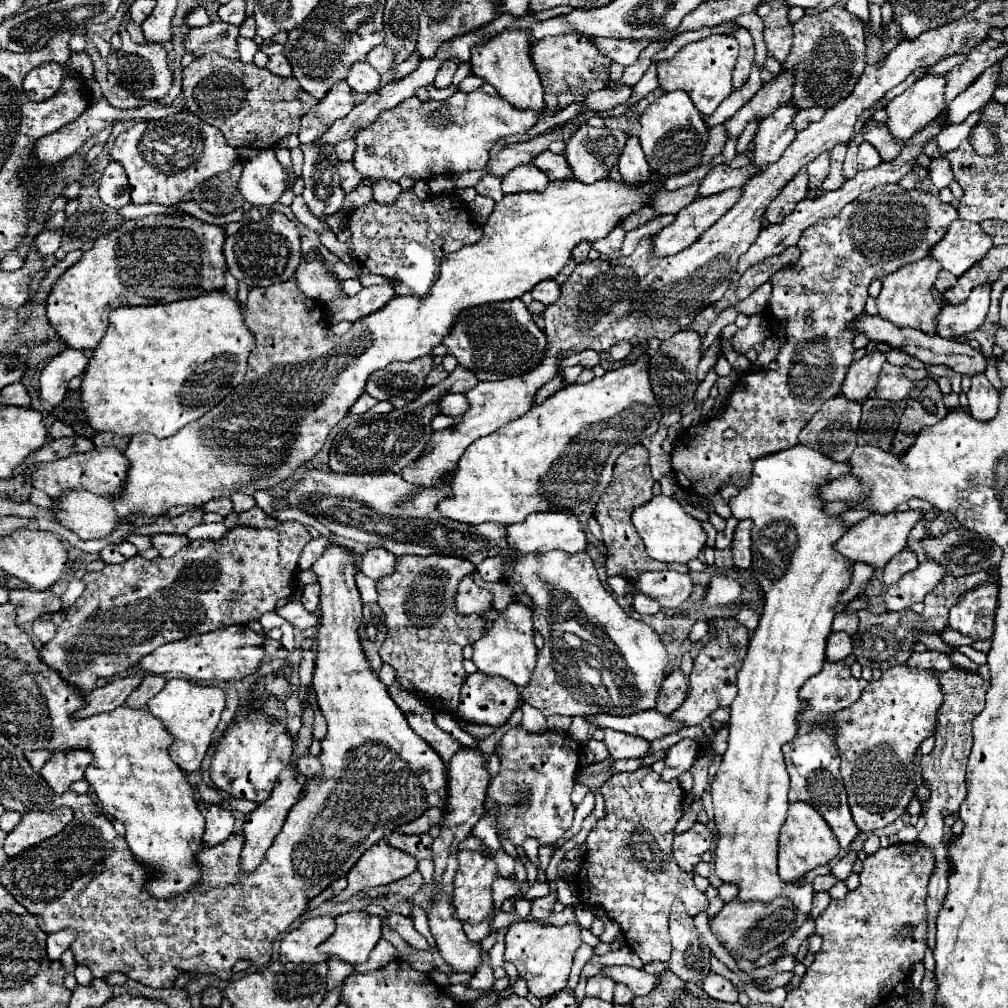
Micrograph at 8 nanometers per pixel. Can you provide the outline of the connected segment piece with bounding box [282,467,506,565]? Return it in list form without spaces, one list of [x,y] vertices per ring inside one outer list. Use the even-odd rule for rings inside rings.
[[[308,469],[306,475],[286,491],[282,497],[288,507],[302,509],[304,513],[316,517],[324,527],[328,527],[334,535],[354,539],[360,543],[380,543],[390,553],[402,557],[402,555],[452,555],[472,561],[474,565],[482,563],[486,557],[498,555],[506,547],[506,527],[498,523],[482,523],[482,525],[462,525],[452,519],[444,519],[436,505],[440,499],[444,499],[442,489],[422,489],[418,491],[414,485],[406,483],[400,473],[378,473],[378,475],[346,475],[346,473],[334,473],[334,471],[322,471],[322,469]],[[416,493],[414,501],[404,501],[406,495]]]

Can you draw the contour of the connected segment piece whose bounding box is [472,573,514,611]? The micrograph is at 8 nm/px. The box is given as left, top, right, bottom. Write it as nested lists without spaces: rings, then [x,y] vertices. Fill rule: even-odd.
[[[474,573],[472,577],[474,577],[474,581],[478,583],[478,587],[488,589],[488,591],[494,595],[494,603],[496,603],[496,607],[498,607],[500,611],[504,611],[504,609],[514,601],[514,589],[510,587],[510,583],[506,583],[506,581],[486,583],[486,581],[482,581],[482,579],[480,579],[480,575],[478,575],[478,573]]]

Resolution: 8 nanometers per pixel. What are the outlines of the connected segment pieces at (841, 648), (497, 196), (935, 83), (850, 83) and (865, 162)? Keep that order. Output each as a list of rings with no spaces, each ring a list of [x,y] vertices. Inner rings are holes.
[[[832,633],[826,641],[826,661],[842,661],[852,653],[852,639],[846,633]]]
[[[486,173],[486,175],[478,181],[476,191],[478,191],[478,195],[492,197],[494,201],[500,201],[500,199],[504,197],[504,193],[502,193],[502,179],[496,177],[496,175],[490,175],[490,173]]]
[[[922,75],[900,97],[894,97],[886,105],[892,135],[898,139],[910,139],[916,131],[924,129],[944,107],[944,75]]]
[[[842,3],[828,7],[818,15],[804,15],[794,23],[794,41],[790,55],[782,63],[778,75],[794,75],[794,97],[792,103],[798,111],[810,107],[834,107],[834,103],[846,99],[858,83],[866,67],[866,45],[864,45],[864,23],[844,9]]]
[[[862,143],[860,147],[858,147],[858,169],[872,169],[872,167],[876,167],[878,163],[880,163],[882,159],[880,159],[880,155],[878,155],[878,151],[876,151],[876,147],[872,145],[872,143]]]

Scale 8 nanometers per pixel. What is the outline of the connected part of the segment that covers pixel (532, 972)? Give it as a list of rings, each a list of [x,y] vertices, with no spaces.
[[[518,921],[508,925],[506,929],[506,951],[504,959],[508,963],[514,963],[520,977],[528,983],[530,993],[534,993],[538,999],[554,995],[566,987],[572,959],[576,949],[580,947],[580,927],[578,925],[542,925],[538,921]]]

